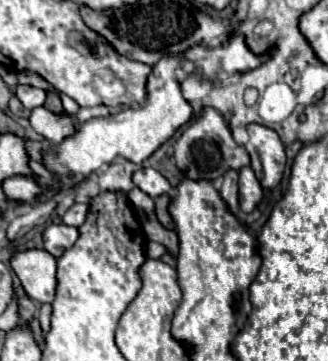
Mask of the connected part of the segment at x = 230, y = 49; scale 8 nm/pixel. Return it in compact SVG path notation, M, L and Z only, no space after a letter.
M234 36L234 38L230 38L230 42L220 44L218 48L212 48L212 50L194 46L190 50L186 50L182 56L190 58L198 66L202 66L200 76L210 82L216 80L218 72L228 72L228 74L246 72L246 70L258 68L264 60L268 60L266 56L254 56L248 50L242 36Z

